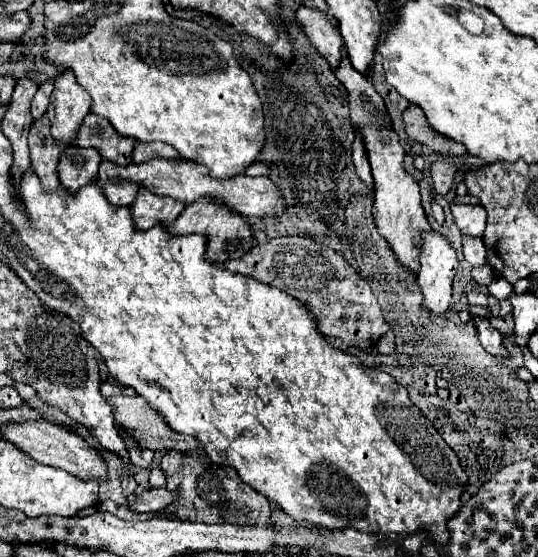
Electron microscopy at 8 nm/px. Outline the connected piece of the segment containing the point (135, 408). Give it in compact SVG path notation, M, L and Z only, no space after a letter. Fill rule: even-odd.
M115 395L109 399L109 405L117 409L115 413L115 425L117 429L123 425L127 427L129 435L145 449L151 451L167 451L175 449L181 453L187 453L195 449L199 443L197 439L189 435L175 433L171 427L165 427L165 419L141 395L125 397L125 395Z

